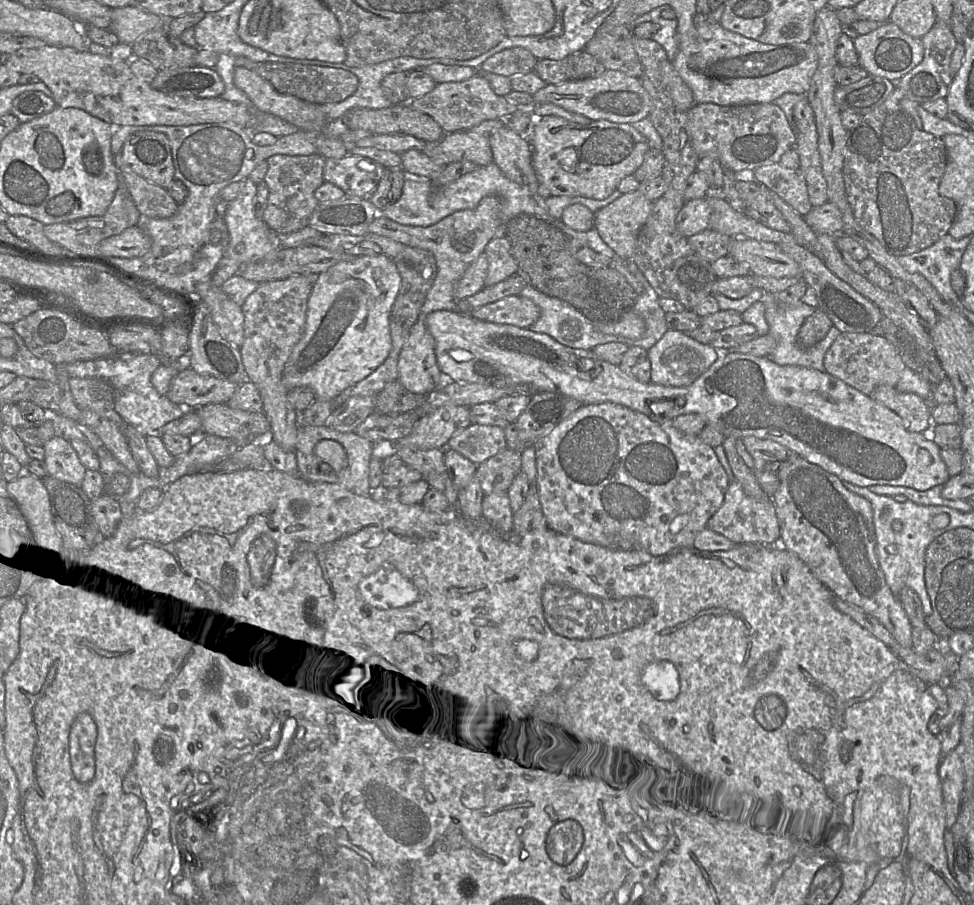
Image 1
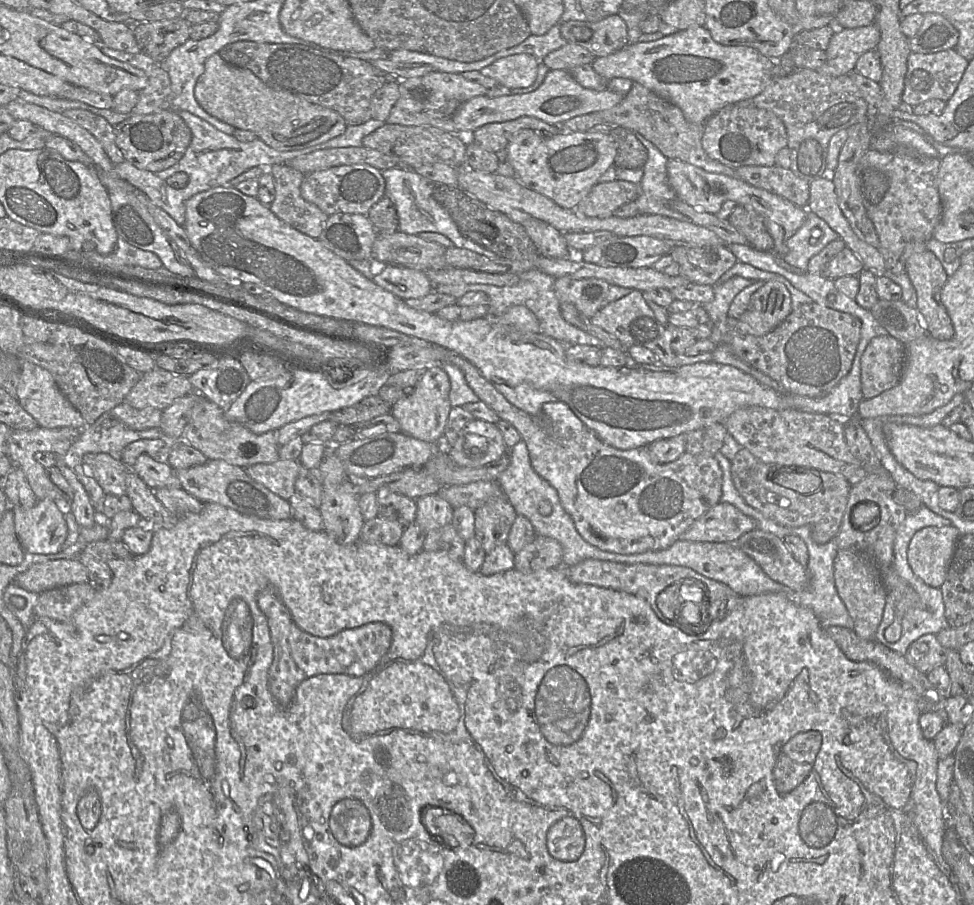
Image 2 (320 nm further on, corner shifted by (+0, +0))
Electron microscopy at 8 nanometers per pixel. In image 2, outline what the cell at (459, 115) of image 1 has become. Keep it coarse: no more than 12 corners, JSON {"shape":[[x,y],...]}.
{"shape":[[432,71],[398,80],[385,121],[458,133],[453,115],[487,89]]}

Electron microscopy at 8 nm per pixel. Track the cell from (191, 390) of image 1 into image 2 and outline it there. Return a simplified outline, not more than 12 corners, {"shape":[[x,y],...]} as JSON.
{"shape":[[155,367],[123,402],[164,410],[194,391],[188,376]]}

